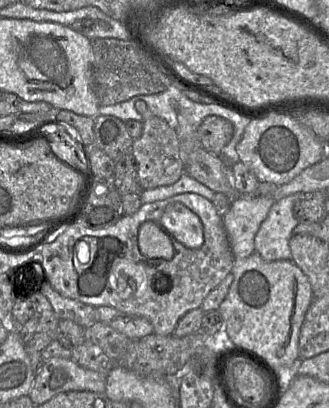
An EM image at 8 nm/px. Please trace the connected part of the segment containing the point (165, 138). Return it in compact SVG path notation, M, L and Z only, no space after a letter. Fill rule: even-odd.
M137 101L135 108L144 117L142 134L132 144L132 154L136 164L139 184L144 190L172 185L185 172L176 131L162 118L153 116L144 101Z

